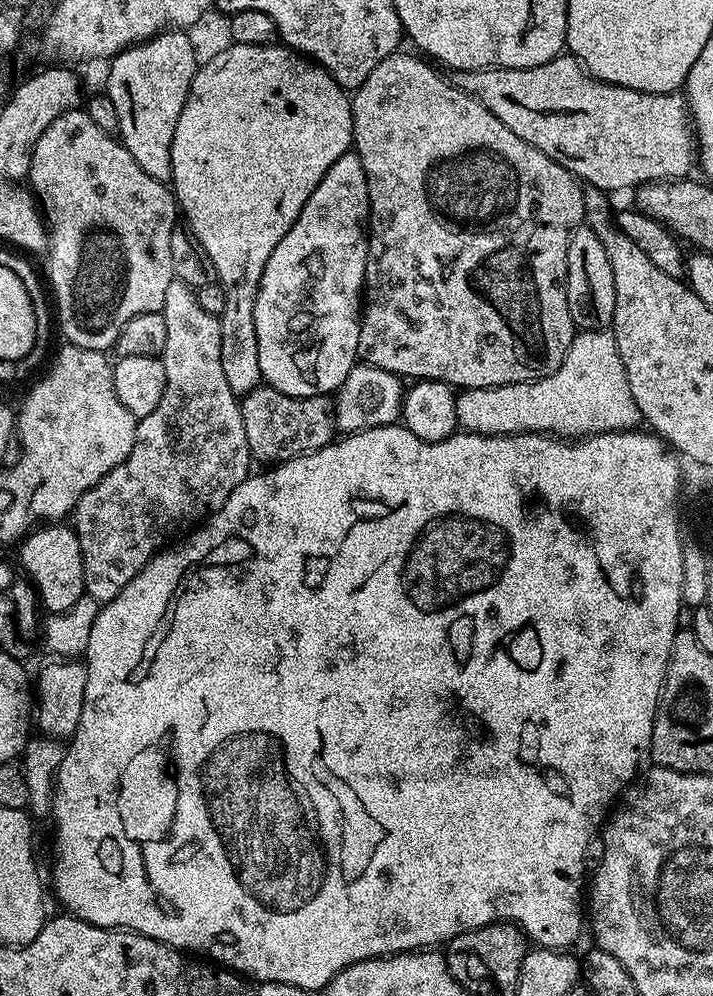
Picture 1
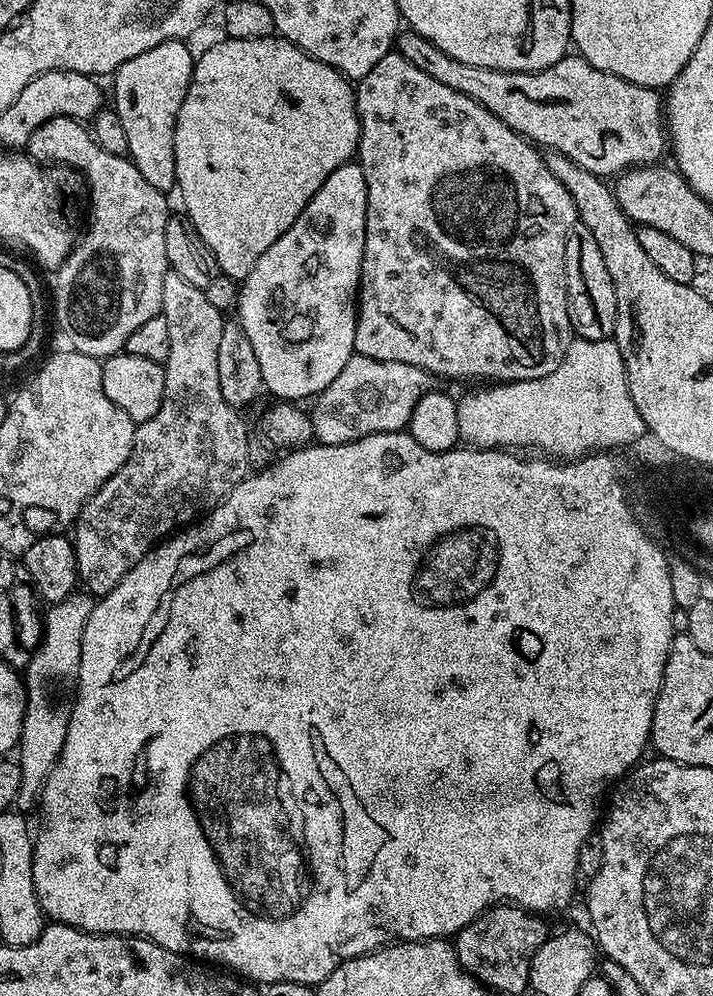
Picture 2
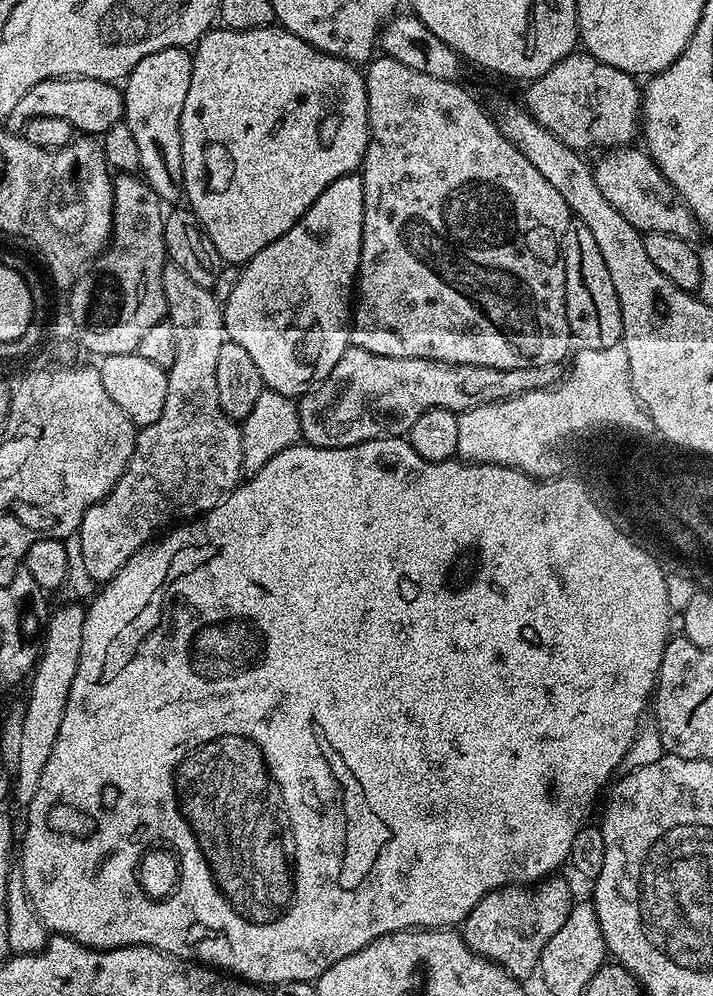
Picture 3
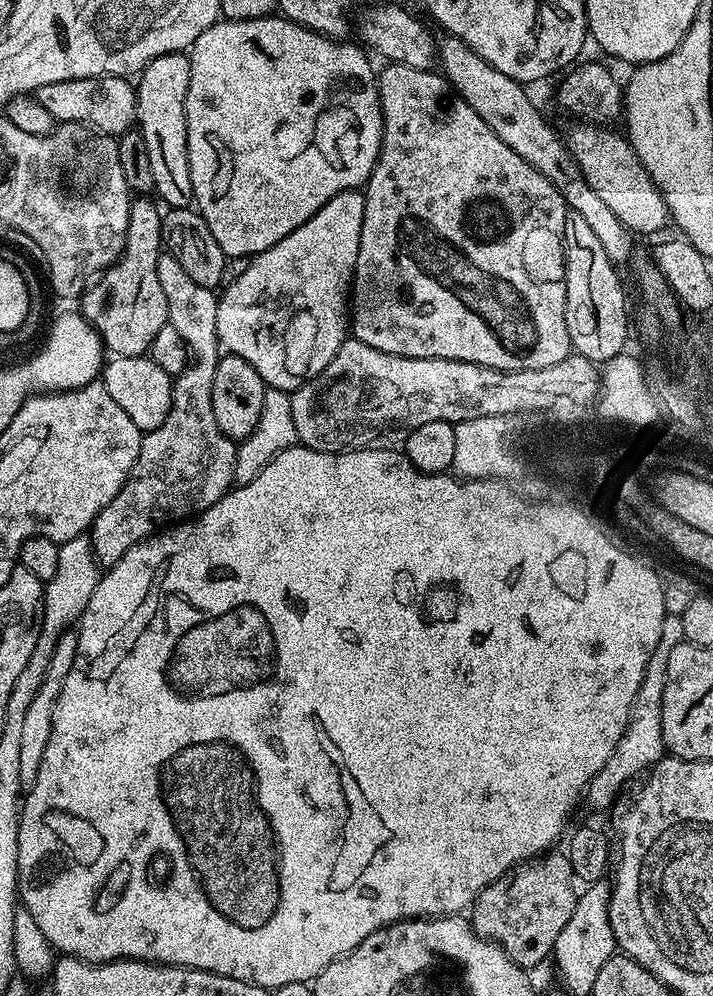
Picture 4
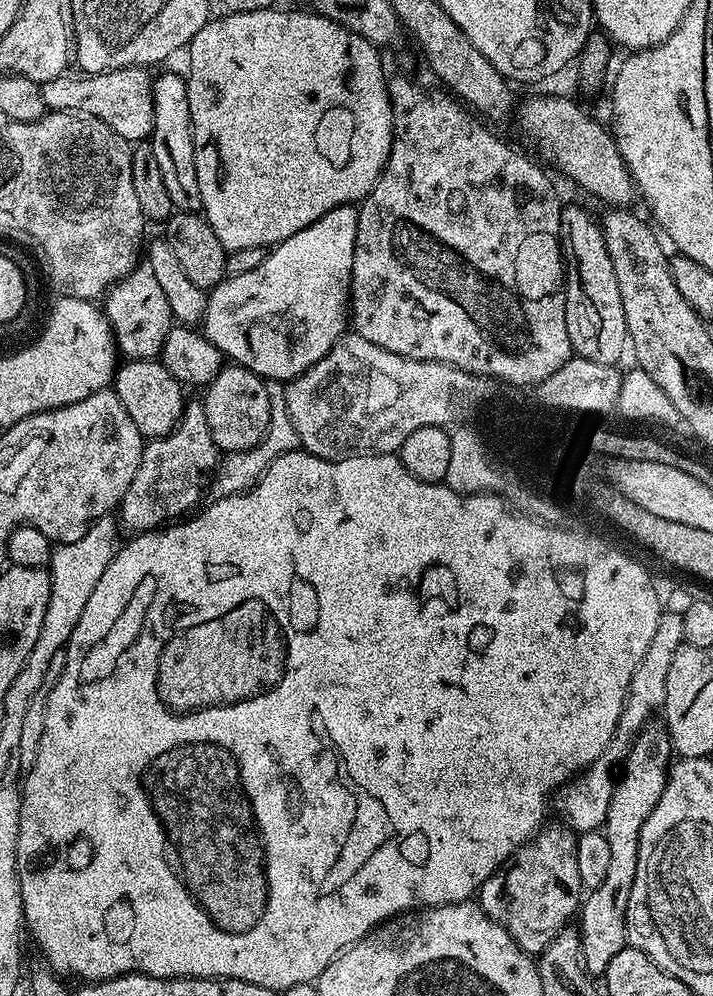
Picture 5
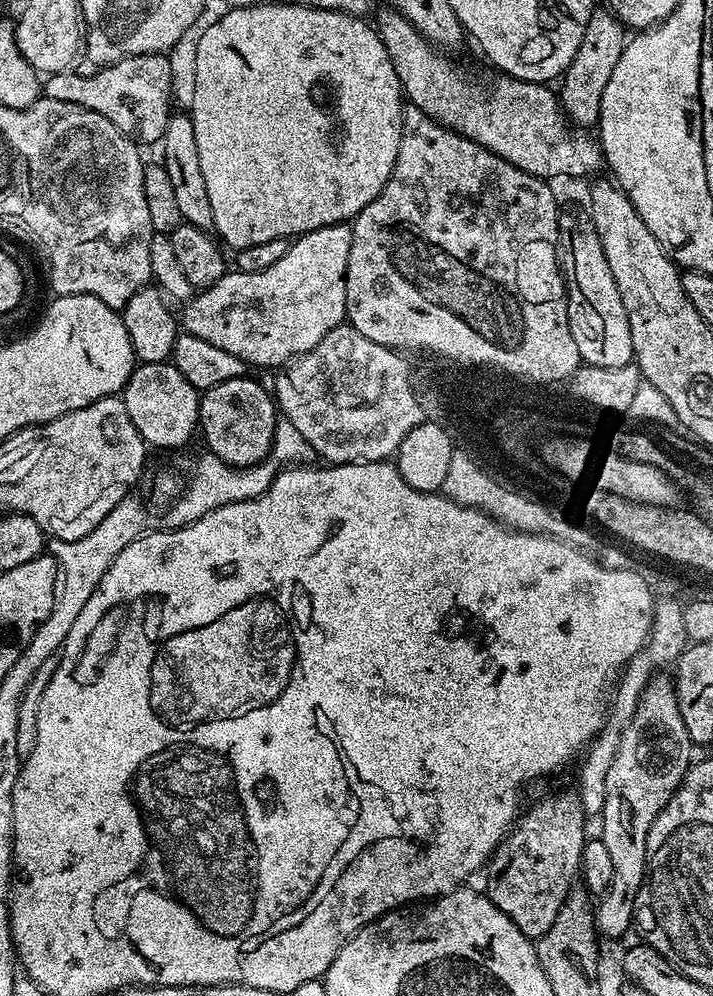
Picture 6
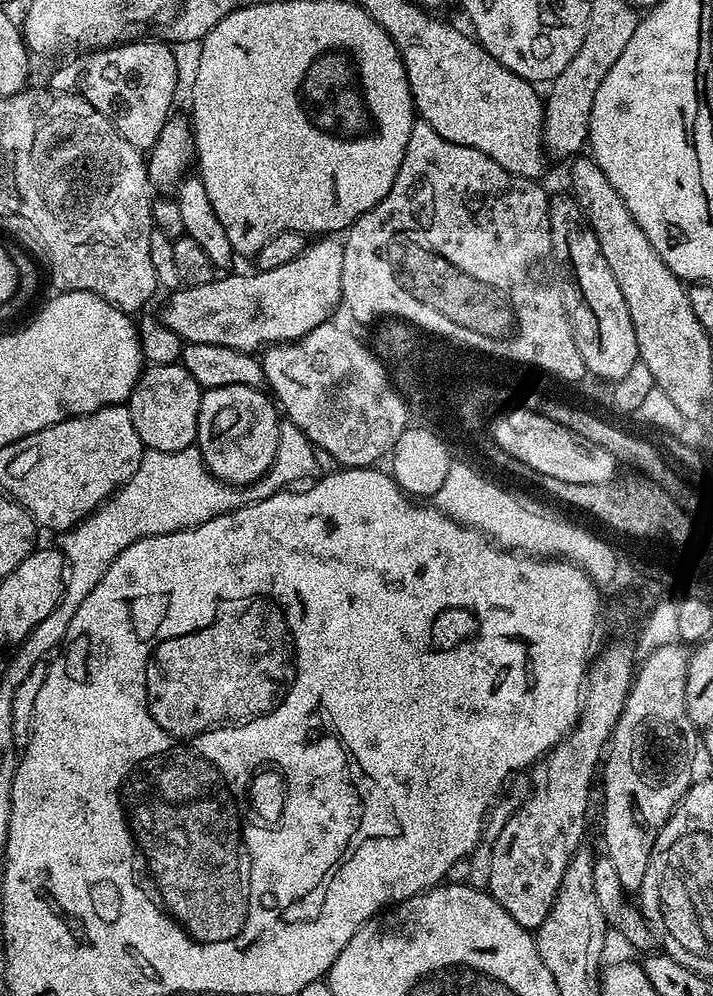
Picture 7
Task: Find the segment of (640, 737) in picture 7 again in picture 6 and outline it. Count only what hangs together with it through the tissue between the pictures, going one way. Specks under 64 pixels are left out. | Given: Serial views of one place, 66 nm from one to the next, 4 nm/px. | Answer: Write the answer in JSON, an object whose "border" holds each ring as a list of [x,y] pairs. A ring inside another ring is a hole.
{"border":[[[666,674],[653,676],[646,685],[607,771],[602,838],[614,865],[614,874],[594,908],[596,931],[601,937],[620,936],[628,927],[633,927],[638,890],[644,885],[648,871],[646,842],[650,826],[654,826],[654,818],[670,802],[694,760],[694,745],[678,710],[673,677],[663,675]]]}

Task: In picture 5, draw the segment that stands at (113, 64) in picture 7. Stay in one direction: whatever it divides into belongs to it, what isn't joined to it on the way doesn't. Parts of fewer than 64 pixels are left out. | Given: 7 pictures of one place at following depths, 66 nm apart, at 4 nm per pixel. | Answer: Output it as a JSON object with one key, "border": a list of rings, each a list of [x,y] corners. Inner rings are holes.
{"border":[[[133,66],[109,72],[99,72],[96,76],[87,74],[65,74],[47,80],[40,85],[45,109],[53,112],[74,112],[93,116],[95,120],[106,122],[122,139],[129,142],[144,142],[151,137],[154,126],[154,98],[152,97],[153,73],[147,67]]]}

